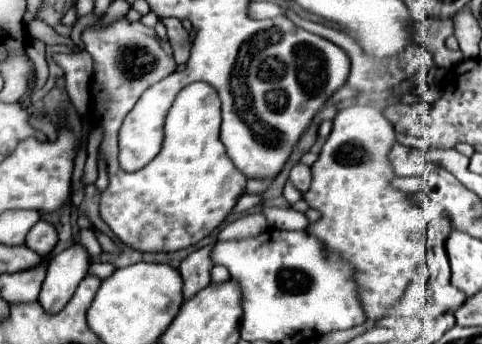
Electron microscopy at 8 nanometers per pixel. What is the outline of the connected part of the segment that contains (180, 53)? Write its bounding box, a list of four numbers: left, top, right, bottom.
[160,17,190,65]

